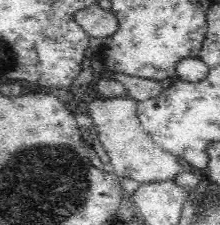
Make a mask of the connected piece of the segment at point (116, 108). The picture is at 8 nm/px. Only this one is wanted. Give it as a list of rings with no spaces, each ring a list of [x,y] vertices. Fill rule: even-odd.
[[[121,96],[94,100],[87,105],[87,114],[91,116],[93,124],[99,129],[99,141],[107,151],[115,177],[119,179],[129,177],[140,184],[149,184],[174,180],[179,173],[186,170],[177,162],[177,156],[165,152],[145,132],[138,119],[138,101],[136,99]]]

